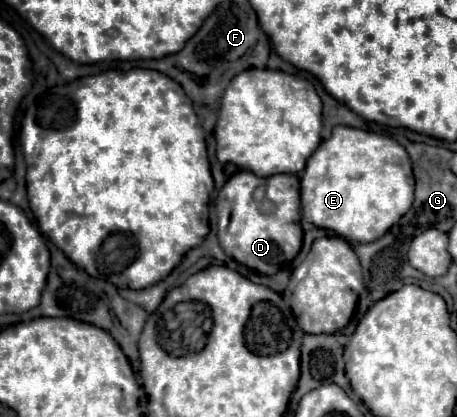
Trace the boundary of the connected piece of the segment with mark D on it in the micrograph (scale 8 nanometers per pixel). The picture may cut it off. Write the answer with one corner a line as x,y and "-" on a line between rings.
238,171
232,175
219,192
215,202
218,215
218,237
225,253
246,268
274,275
286,263
290,263
302,247
302,227
300,227
300,181
296,175
276,175
276,177
256,177
250,171

